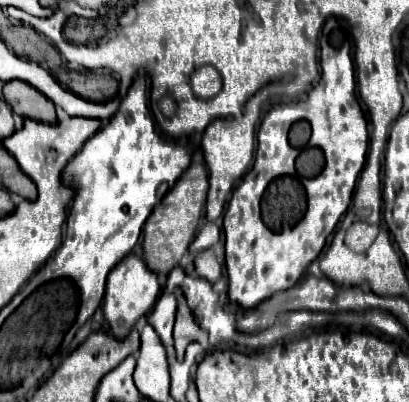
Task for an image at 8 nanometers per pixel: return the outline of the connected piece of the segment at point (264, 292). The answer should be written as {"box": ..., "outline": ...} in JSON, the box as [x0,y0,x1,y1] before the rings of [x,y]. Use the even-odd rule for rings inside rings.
{"box":[224,18,368,310],"outline":[[[330,18],[326,22],[326,34],[320,38],[322,76],[318,86],[312,88],[308,100],[278,104],[264,116],[256,134],[256,162],[228,202],[224,214],[228,302],[234,302],[246,310],[256,308],[274,292],[292,288],[306,272],[308,264],[322,252],[326,238],[350,206],[350,198],[358,174],[364,168],[368,150],[368,122],[356,98],[356,78],[350,50],[346,24],[338,18]],[[298,120],[310,122],[312,136],[308,146],[324,152],[326,166],[320,176],[302,182],[308,198],[308,210],[298,222],[298,228],[272,232],[260,218],[260,198],[274,178],[294,174],[294,160],[300,152],[288,144],[288,130]]]}

